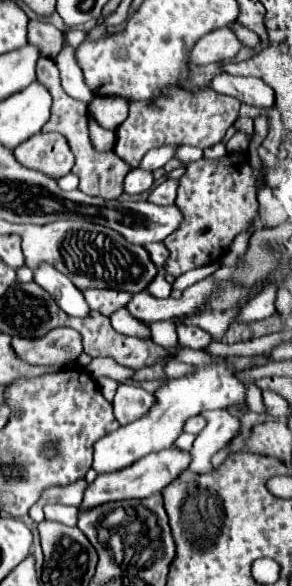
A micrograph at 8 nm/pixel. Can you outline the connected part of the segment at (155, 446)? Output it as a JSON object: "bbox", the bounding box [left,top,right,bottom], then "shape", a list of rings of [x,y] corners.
{"bbox":[92,364,246,474],"shape":[[[212,364],[212,366],[196,366],[192,376],[184,378],[172,378],[164,382],[160,390],[156,390],[156,404],[152,410],[126,426],[120,426],[118,430],[110,432],[108,436],[100,438],[100,442],[94,444],[94,464],[92,468],[96,474],[106,474],[106,472],[118,472],[122,468],[132,466],[138,462],[142,456],[170,448],[174,440],[182,434],[182,424],[186,418],[196,416],[204,410],[214,410],[214,408],[224,408],[230,404],[240,404],[246,400],[246,388],[236,380],[228,364]]]}

